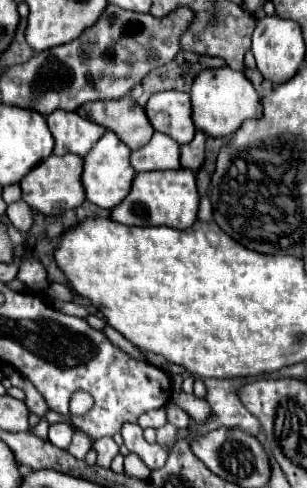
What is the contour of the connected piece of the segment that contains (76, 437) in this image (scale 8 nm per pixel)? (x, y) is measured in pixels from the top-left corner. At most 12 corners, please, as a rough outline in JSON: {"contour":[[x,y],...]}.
{"contour":[[83,431],[73,433],[67,447],[73,457],[83,459],[93,441]]}

